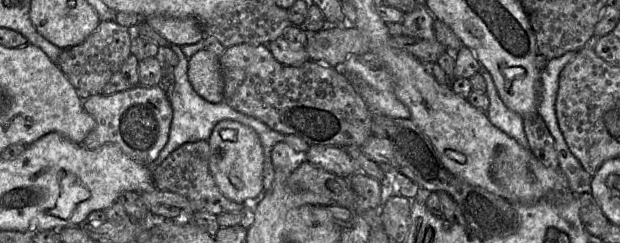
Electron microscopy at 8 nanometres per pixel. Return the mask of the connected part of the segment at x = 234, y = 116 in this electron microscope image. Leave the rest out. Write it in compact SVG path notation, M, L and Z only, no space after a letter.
M171 44L171 48L173 52L178 57L178 64L173 67L173 74L167 74L166 71L163 70L163 77L159 85L162 85L164 90L166 91L169 101L173 110L173 118L171 122L169 140L165 147L161 150L158 158L149 166L149 170L153 172L155 168L161 164L174 150L179 148L181 145L185 143L192 143L197 141L208 141L210 138L212 131L215 125L223 120L232 120L239 123L242 123L246 126L251 127L258 135L260 142L262 144L263 153L264 153L264 166L263 166L263 187L264 192L262 192L255 200L250 203L247 203L248 206L252 208L244 208L246 221L248 222L248 218L250 219L252 216L252 209L256 206L264 197L265 192L268 191L273 183L275 176L275 169L272 164L271 159L271 151L274 145L278 142L283 142L285 135L277 132L271 128L269 128L266 124L261 121L247 116L243 113L240 113L234 109L232 109L229 105L227 105L224 101L212 104L202 97L200 97L193 87L190 84L188 79L188 65L189 59L184 55L181 50L181 47L176 44Z

